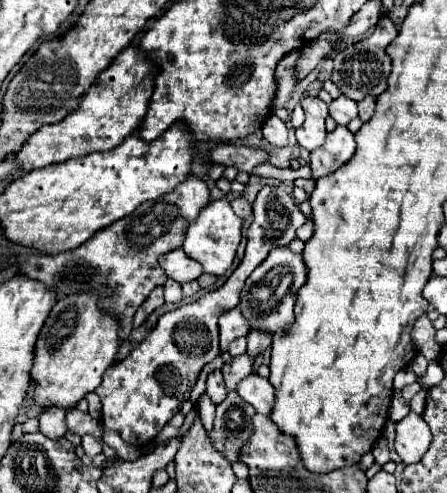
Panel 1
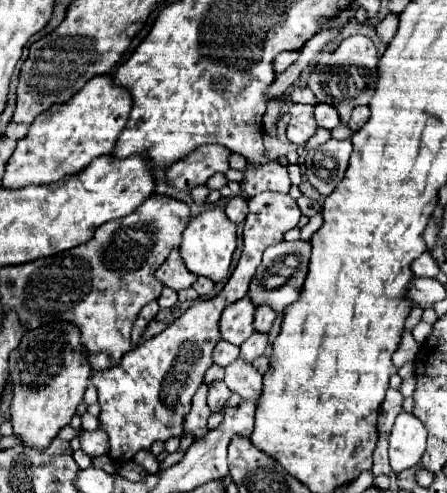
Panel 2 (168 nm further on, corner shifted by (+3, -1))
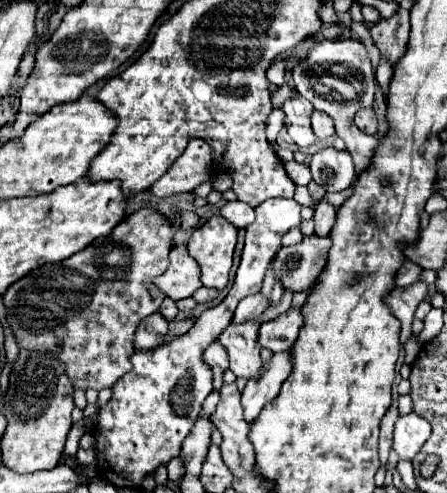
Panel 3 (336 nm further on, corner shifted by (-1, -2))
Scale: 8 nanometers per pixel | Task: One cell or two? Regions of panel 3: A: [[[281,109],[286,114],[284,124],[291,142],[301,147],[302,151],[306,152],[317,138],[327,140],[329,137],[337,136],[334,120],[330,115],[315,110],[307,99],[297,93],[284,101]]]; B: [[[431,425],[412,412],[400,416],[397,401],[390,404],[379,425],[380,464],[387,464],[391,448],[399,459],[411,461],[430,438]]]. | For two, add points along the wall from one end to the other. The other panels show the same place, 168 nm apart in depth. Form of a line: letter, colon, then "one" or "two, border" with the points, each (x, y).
A: two, border (314, 109), (310, 115), (310, 128), (316, 138)
B: two, border (401, 416), (393, 425), (393, 447)

